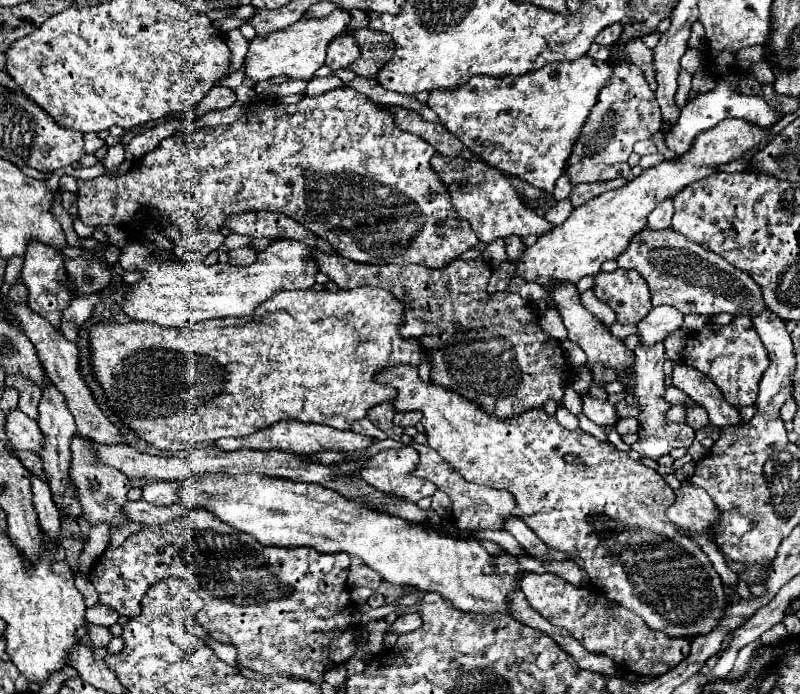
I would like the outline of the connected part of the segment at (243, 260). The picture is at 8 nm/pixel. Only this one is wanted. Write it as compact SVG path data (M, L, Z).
M237 249L229 251L229 263L231 265L251 265L255 261L255 253L251 249Z

